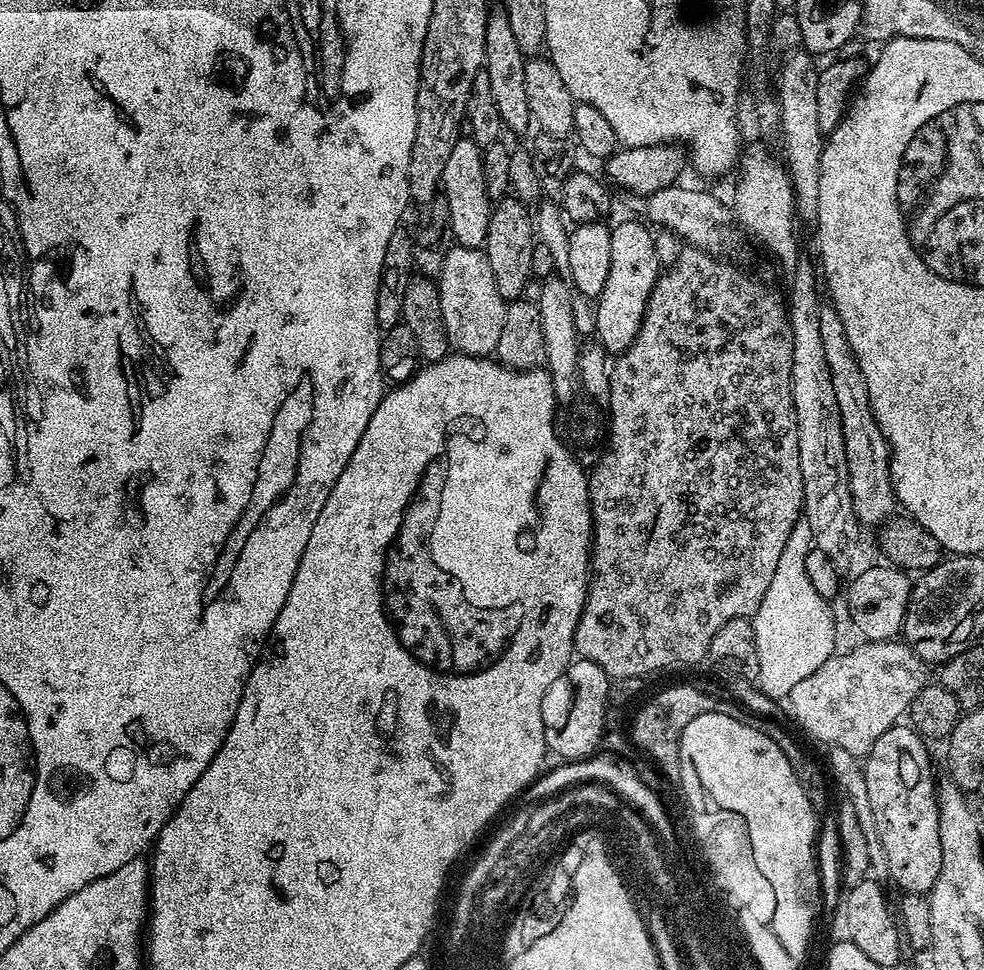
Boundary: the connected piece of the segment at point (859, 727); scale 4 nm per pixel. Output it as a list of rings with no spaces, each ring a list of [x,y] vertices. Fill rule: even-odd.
[[[896,638],[860,642],[853,652],[840,654],[833,654],[819,670],[794,686],[790,702],[797,722],[814,739],[841,748],[844,751],[841,753],[849,757],[860,758],[871,750],[874,742],[882,738],[882,734],[886,734],[886,730],[893,728],[900,715],[903,717],[909,711],[915,696],[929,683],[929,669],[923,660],[918,659],[912,648]]]

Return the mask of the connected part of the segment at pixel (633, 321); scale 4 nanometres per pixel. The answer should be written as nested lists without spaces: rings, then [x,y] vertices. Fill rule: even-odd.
[[[628,220],[625,224],[615,225],[612,228],[610,274],[595,305],[597,324],[594,335],[608,354],[624,352],[635,342],[644,321],[650,294],[662,275],[661,257],[656,251],[657,237],[647,228],[649,225],[644,224]]]

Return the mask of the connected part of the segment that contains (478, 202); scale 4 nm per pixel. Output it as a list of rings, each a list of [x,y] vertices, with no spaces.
[[[462,138],[454,146],[450,153],[450,159],[446,161],[446,170],[442,170],[442,200],[448,206],[448,224],[452,227],[453,241],[461,248],[483,249],[486,230],[490,226],[490,214],[494,204],[486,194],[486,178],[482,174],[482,162],[484,154],[479,144],[475,144],[470,138]]]

